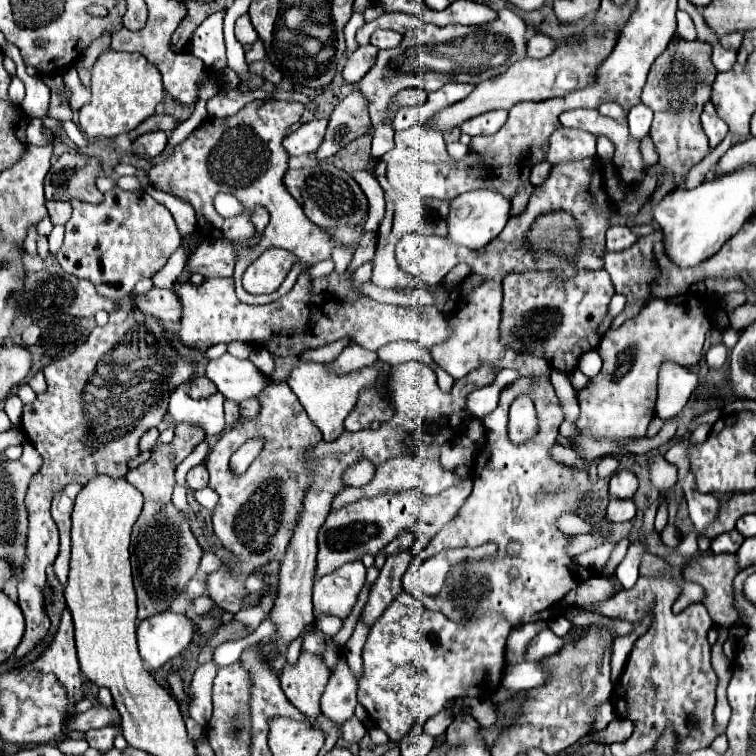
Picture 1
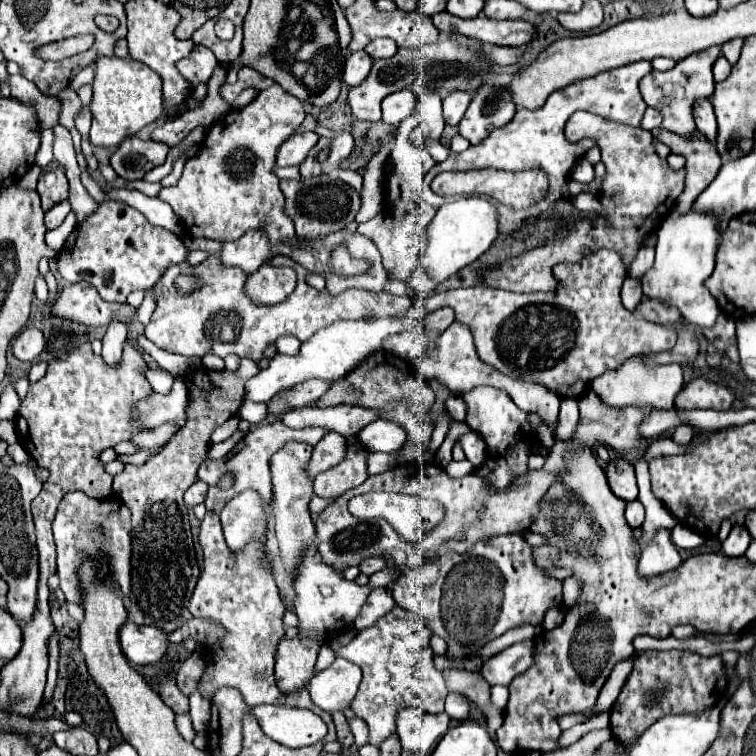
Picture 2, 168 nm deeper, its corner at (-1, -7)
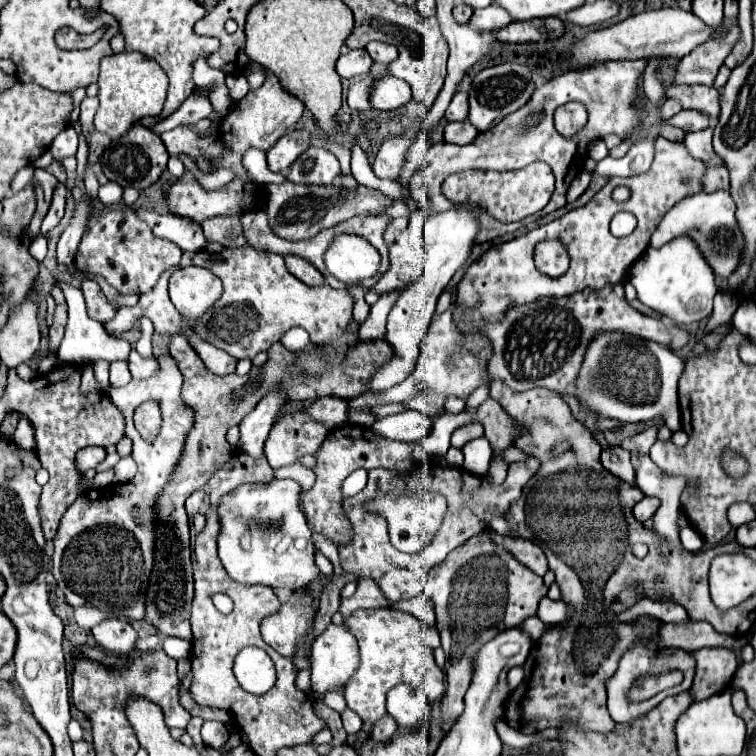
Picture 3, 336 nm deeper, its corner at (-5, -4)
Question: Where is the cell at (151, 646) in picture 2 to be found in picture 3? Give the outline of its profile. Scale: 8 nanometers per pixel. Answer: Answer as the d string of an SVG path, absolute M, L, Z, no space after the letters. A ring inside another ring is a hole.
M107 618L101 624L97 624L93 630L93 636L97 644L109 652L115 654L131 654L135 652L137 642L137 630L119 618Z

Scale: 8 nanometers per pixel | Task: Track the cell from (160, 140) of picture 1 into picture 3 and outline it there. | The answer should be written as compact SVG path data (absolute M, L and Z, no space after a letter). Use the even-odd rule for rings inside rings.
M133 126L121 140L111 142L111 146L101 156L103 172L111 182L117 182L121 186L135 186L139 190L157 182L157 178L167 168L167 160L169 154L163 140L145 126Z

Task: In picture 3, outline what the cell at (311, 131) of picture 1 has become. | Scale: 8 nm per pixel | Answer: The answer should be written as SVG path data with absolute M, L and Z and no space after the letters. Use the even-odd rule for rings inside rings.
M307 130L287 132L271 150L269 150L269 168L273 172L285 172L301 152L305 152L311 144L311 134Z

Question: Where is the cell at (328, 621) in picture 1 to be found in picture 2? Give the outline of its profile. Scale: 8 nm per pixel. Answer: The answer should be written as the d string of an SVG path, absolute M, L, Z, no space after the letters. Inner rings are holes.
M393 607L375 625L357 633L357 637L341 647L341 655L363 671L357 697L351 703L353 713L369 727L369 743L377 745L381 739L393 735L395 715L401 705L415 705L427 713L441 713L447 697L447 687L441 671L433 665L433 651L429 645L431 631L425 627L419 615Z

